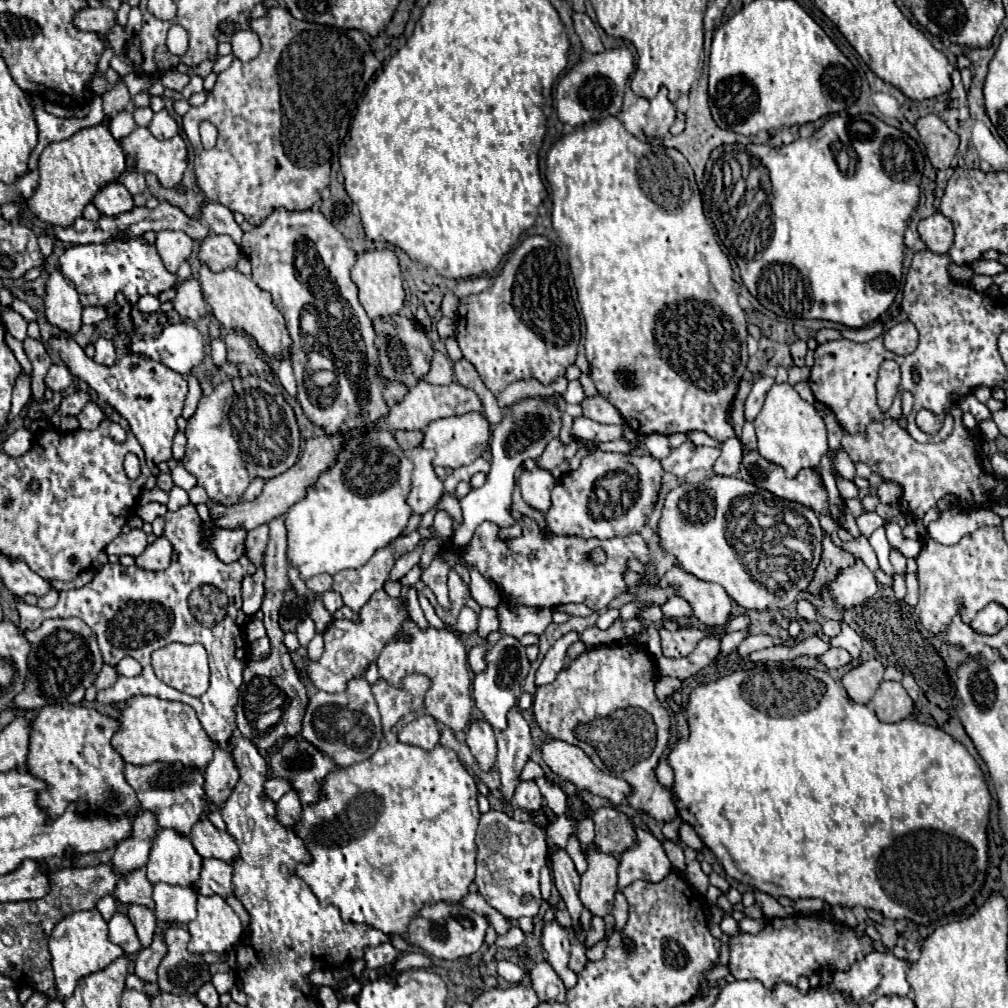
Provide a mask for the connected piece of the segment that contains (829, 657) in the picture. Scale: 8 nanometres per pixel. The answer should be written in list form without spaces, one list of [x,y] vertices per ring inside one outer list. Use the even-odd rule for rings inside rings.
[[[830,648],[828,652],[824,652],[822,656],[818,656],[818,662],[822,662],[828,670],[830,668],[842,668],[850,662],[850,654],[844,648]]]

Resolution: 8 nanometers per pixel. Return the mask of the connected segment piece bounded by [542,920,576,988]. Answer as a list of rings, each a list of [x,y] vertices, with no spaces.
[[[546,922],[544,932],[542,932],[542,946],[546,950],[546,960],[554,968],[554,972],[560,976],[566,988],[576,986],[576,974],[570,970],[568,960],[570,960],[570,936],[560,928],[560,924]]]

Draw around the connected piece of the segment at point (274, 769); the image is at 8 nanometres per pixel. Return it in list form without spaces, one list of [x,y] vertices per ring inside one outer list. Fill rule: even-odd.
[[[288,738],[270,758],[272,776],[292,780],[292,788],[300,792],[302,804],[314,804],[320,800],[322,782],[334,768],[336,764],[332,758],[298,738]]]

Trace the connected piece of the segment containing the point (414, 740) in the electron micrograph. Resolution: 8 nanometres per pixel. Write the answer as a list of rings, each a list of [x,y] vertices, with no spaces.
[[[420,716],[414,722],[406,724],[400,734],[398,740],[404,744],[412,744],[412,746],[420,746],[424,750],[432,750],[438,744],[440,738],[440,730],[436,720],[432,720],[432,716]]]

